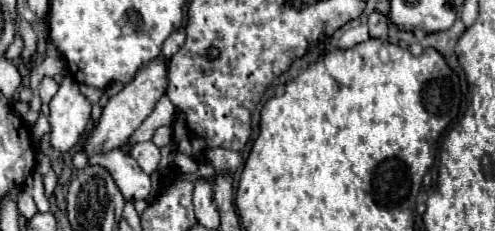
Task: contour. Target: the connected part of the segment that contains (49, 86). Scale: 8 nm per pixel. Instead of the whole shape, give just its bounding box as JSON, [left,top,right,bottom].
[40,76,58,110]

